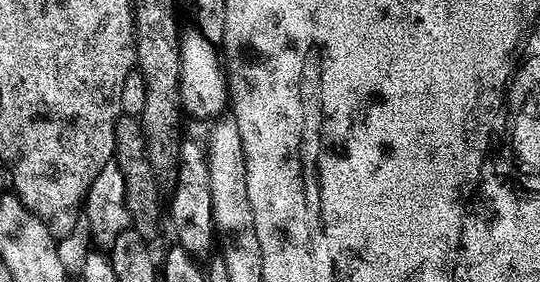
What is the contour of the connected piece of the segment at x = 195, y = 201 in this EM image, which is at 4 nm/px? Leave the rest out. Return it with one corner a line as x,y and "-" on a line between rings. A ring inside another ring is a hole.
182,138
178,149
175,176
177,184
173,187
173,200
167,203
167,219
173,222
173,235
176,246
187,249
194,257
201,257
204,251
212,252
215,247
215,226
211,177
207,151
193,139

